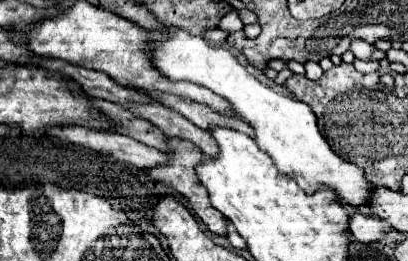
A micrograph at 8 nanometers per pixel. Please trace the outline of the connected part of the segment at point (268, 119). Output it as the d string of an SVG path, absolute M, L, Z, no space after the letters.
M169 29L165 41L153 43L153 63L173 81L199 83L225 97L233 105L233 111L255 129L255 143L259 149L273 159L281 173L297 179L305 193L331 189L341 205L351 205L355 209L371 203L371 189L375 189L375 185L367 181L363 169L343 161L331 151L329 143L317 129L315 113L311 113L305 103L277 95L259 83L227 49L213 49L205 37L195 37L183 29Z

